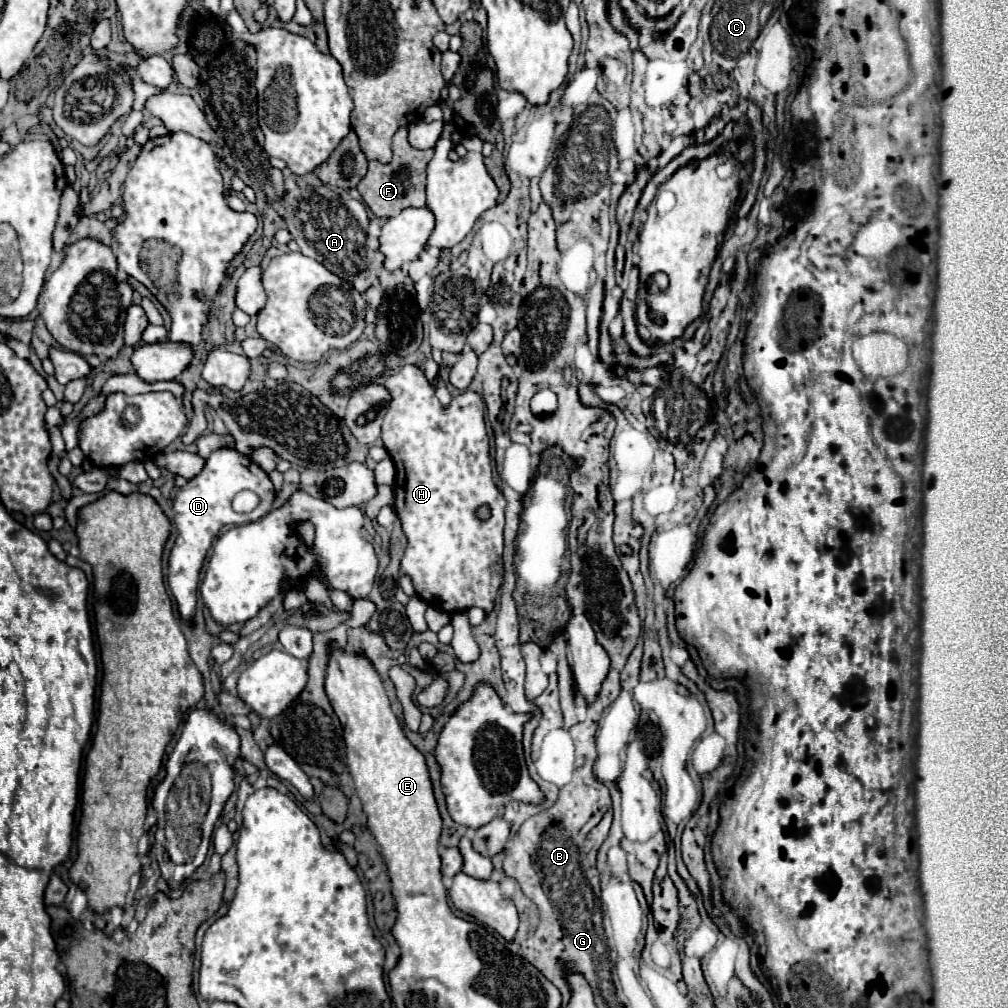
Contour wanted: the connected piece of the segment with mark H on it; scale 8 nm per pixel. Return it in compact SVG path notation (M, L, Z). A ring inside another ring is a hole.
M405 365L399 373L391 375L387 381L385 381L385 387L391 391L391 407L383 419L383 431L381 431L381 439L385 443L385 449L389 451L395 467L397 467L397 477L395 477L395 513L397 517L401 519L403 523L403 531L407 535L407 549L405 549L405 555L403 555L403 561L401 561L401 571L407 573L411 579L413 579L413 585L415 585L415 591L417 595L429 603L431 607L437 607L445 613L457 613L457 611L465 611L469 607L483 607L487 613L491 613L493 605L495 605L495 597L497 597L497 591L503 583L503 567L501 567L501 553L503 553L503 529L505 529L505 497L501 495L501 491L495 487L493 483L493 475L491 475L491 461L489 461L489 439L487 439L487 431L485 431L485 405L481 401L481 397L477 393L463 393L459 397L455 397L449 405L449 409L443 409L437 395L435 395L435 389L429 385L427 377L423 375L423 371L419 371L415 365ZM481 505L487 505L491 509L491 517L481 521L475 517L475 509L481 507Z

